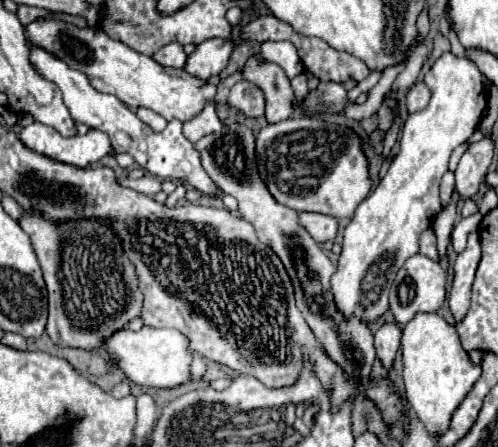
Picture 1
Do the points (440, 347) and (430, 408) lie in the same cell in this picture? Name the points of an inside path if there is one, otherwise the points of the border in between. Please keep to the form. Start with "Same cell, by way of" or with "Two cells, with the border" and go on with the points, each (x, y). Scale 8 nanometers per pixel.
Same cell, by way of (426, 389), (425, 407)

